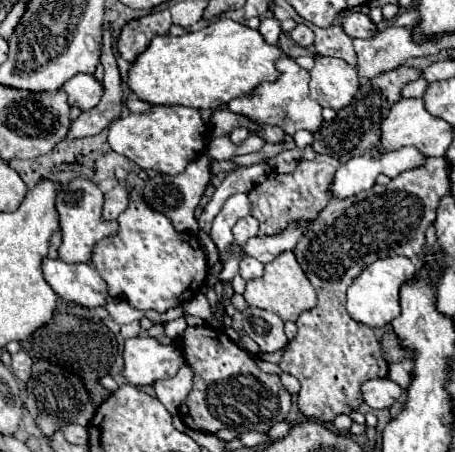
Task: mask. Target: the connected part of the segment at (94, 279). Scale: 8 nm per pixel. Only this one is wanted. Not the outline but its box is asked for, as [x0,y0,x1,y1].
[43,259,111,307]

